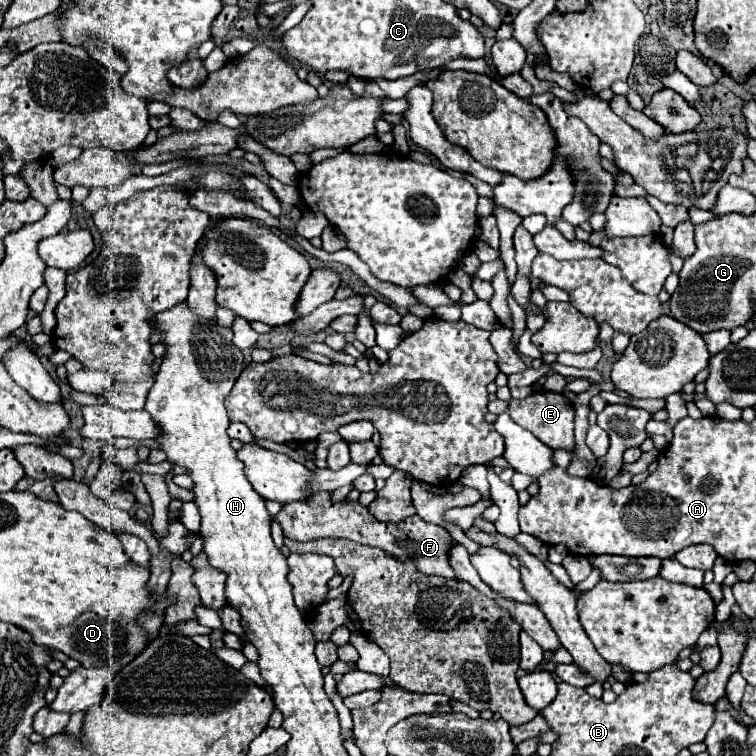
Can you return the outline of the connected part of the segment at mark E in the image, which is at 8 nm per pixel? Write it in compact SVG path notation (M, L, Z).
M538 390L524 400L512 400L508 406L508 414L512 416L512 420L516 424L530 430L534 436L538 436L542 442L546 442L546 446L550 446L552 450L560 450L560 448L574 450L576 448L576 442L574 442L574 406L564 394Z

